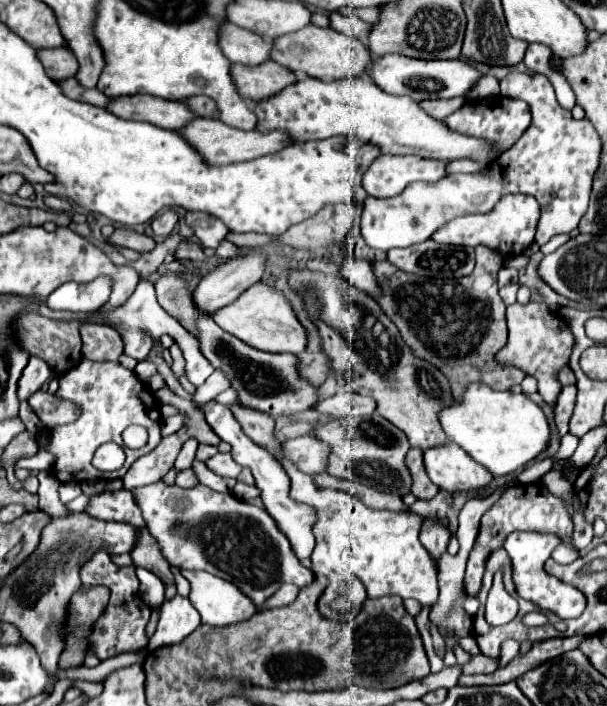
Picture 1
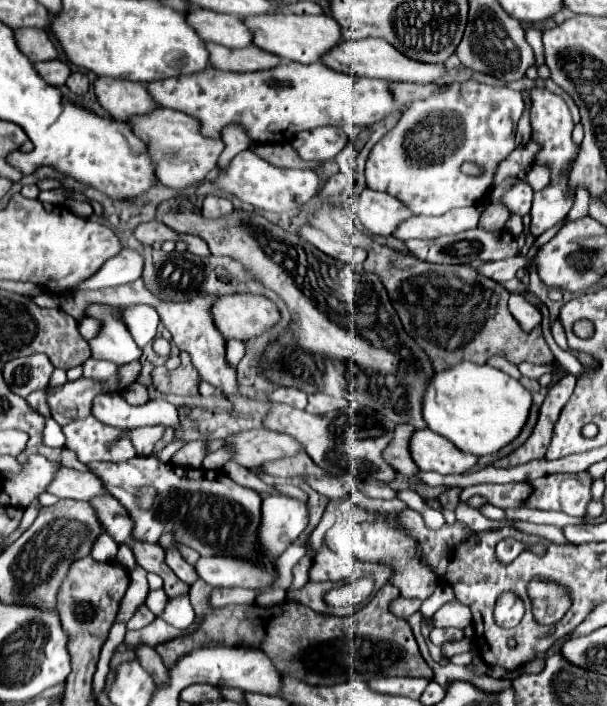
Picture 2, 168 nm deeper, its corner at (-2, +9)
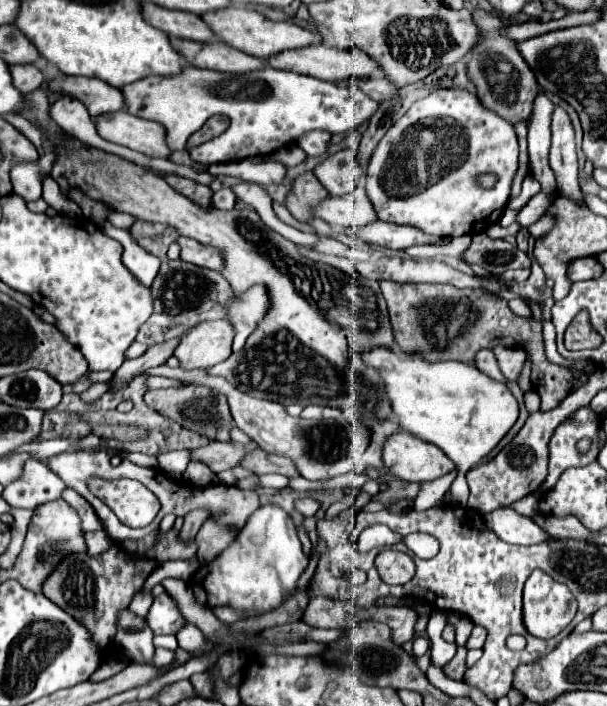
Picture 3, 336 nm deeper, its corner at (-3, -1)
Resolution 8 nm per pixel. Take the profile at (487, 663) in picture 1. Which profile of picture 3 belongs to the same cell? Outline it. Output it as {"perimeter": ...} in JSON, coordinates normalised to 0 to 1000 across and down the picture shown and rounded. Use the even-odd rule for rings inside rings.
{"perimeter":[[[756,915],[750,932],[730,946],[733,958],[740,958],[740,960],[746,960],[746,963],[759,963],[763,955],[766,955],[766,929],[769,929],[769,918]]]}

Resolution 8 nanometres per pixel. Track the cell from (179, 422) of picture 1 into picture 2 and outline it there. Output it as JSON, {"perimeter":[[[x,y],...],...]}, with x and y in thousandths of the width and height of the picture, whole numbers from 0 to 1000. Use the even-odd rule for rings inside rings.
{"perimeter":[[[237,603],[237,606],[208,609],[204,618],[221,629],[221,635],[224,635],[227,643],[247,646],[257,623],[267,620],[267,612],[270,612],[270,603]]]}

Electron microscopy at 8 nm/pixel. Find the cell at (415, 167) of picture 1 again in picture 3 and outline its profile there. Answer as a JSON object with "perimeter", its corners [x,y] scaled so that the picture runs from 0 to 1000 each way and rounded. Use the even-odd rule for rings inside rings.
{"perimeter":[[[736,125],[710,130],[703,139],[687,142],[631,193],[605,235],[605,278],[611,280],[621,303],[634,314],[690,320],[707,331],[759,334],[802,326],[822,314],[839,283],[842,255],[852,241],[855,204],[842,173],[796,153],[783,130],[763,125]],[[812,244],[822,249],[812,269],[786,263],[783,249]]]}

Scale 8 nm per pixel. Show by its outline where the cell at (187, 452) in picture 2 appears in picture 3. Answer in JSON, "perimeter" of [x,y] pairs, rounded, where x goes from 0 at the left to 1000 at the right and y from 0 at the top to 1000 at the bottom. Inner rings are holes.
{"perimeter":[[[292,637],[292,640],[275,640],[275,643],[262,643],[262,663],[269,669],[282,669],[282,671],[301,671],[308,657],[311,657],[311,640],[308,637]]]}

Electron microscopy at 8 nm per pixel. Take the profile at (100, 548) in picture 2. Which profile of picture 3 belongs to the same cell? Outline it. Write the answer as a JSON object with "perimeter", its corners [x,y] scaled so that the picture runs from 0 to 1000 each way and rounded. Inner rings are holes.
{"perimeter":[[[170,751],[163,754],[143,754],[143,779],[150,788],[163,788],[170,785],[170,779],[176,779],[176,773],[183,773],[183,762],[176,762],[176,756]]]}

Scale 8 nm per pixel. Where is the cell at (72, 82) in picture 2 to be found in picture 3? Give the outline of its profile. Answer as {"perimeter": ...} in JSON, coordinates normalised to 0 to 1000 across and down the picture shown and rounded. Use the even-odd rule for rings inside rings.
{"perimeter":[[[104,136],[100,142],[87,144],[84,147],[84,167],[114,190],[120,190],[127,198],[140,201],[140,204],[150,204],[157,210],[166,210],[173,215],[183,215],[183,218],[193,218],[196,221],[196,212],[199,207],[193,204],[183,204],[183,201],[173,201],[160,184],[157,184],[157,176],[150,173],[150,164],[143,159],[143,153],[137,150],[137,144],[130,144],[127,139],[117,139],[117,136]]]}

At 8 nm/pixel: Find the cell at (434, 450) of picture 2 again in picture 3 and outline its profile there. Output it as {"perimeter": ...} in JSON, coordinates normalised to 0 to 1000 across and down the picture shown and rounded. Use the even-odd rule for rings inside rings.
{"perimeter":[[[667,609],[647,615],[634,626],[631,654],[641,669],[667,683],[710,683],[753,663],[750,654],[730,643],[730,637]]]}

